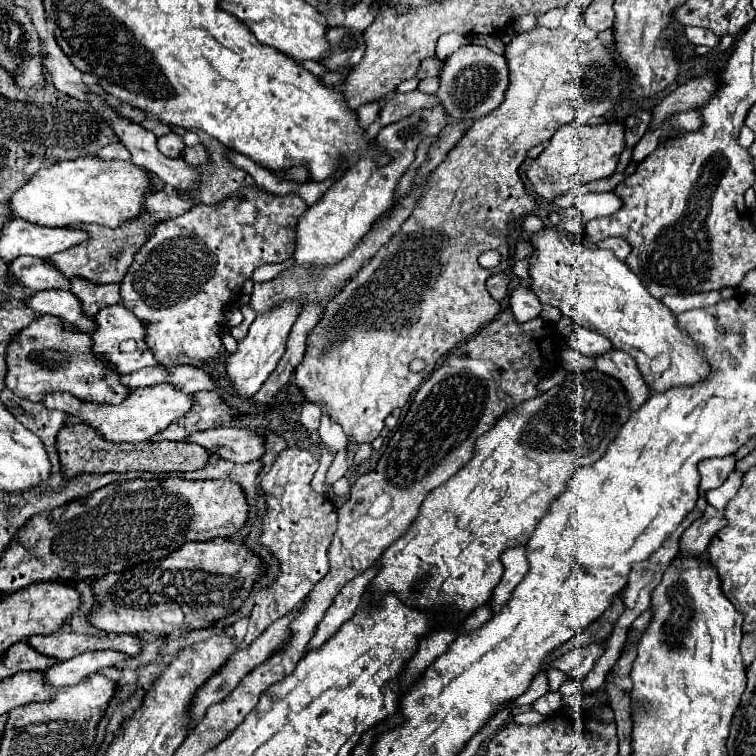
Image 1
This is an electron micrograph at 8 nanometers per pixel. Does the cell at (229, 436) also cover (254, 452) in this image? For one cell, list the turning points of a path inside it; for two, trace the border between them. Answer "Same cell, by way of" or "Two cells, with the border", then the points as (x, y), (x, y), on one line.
Same cell, by way of (244, 438)

